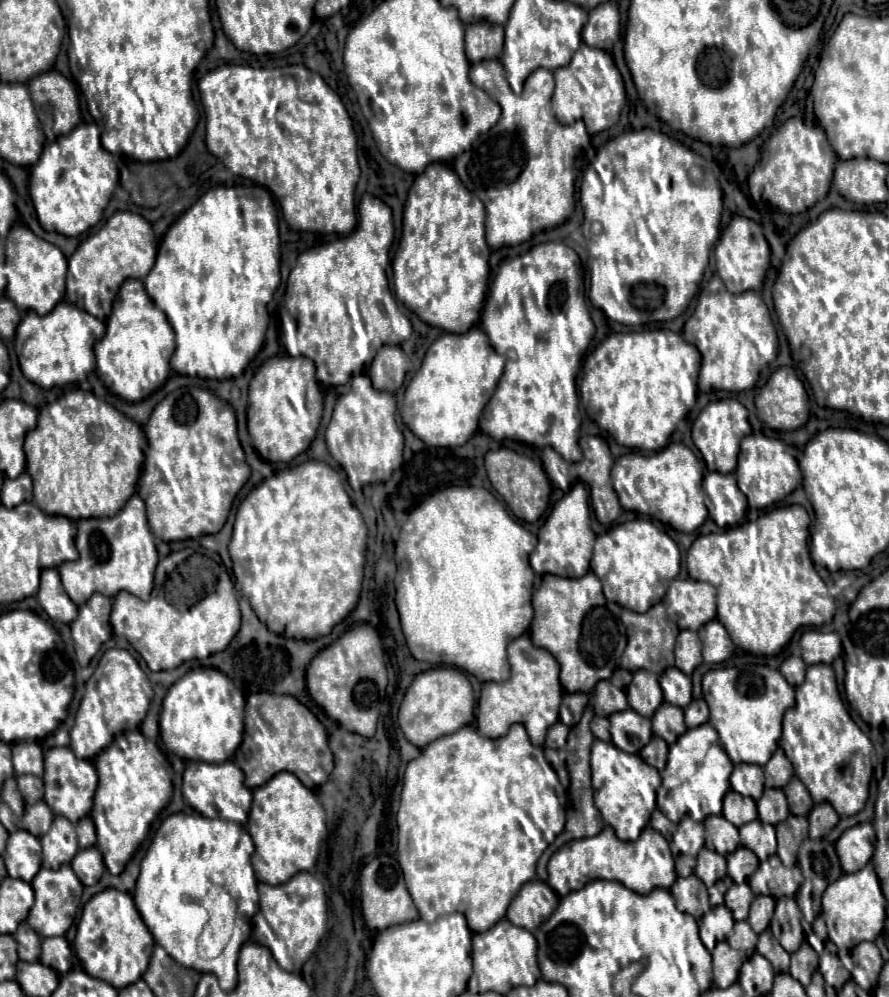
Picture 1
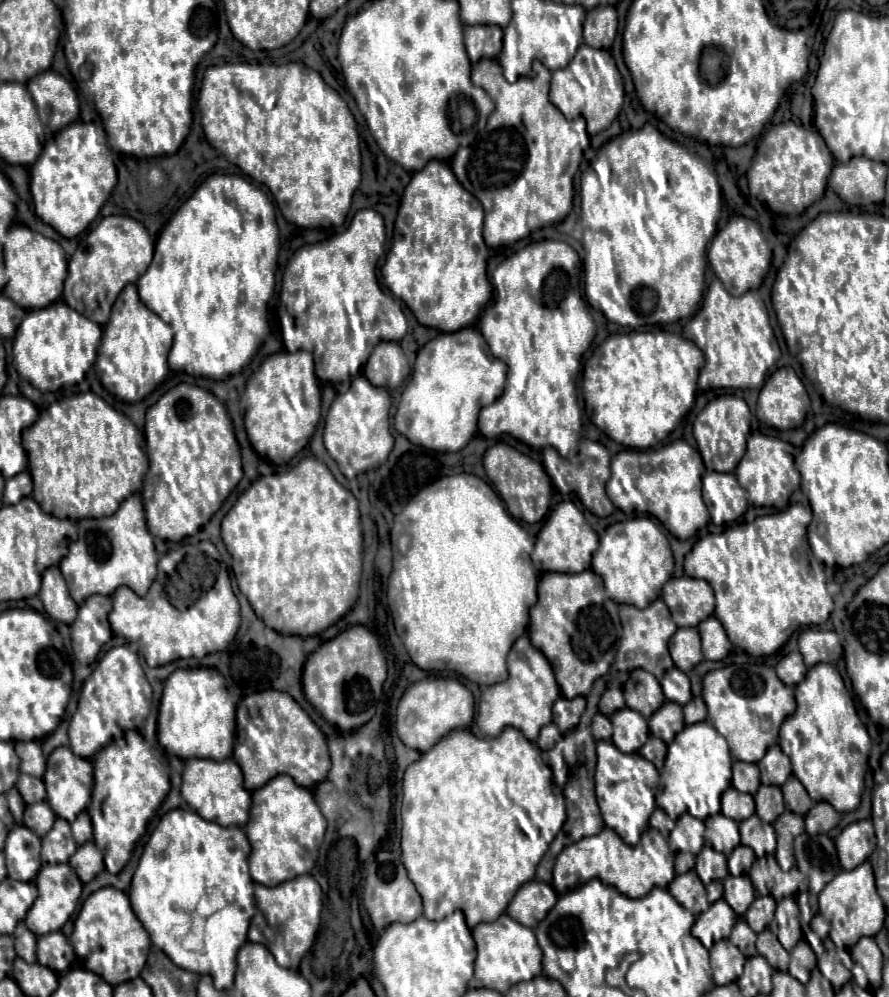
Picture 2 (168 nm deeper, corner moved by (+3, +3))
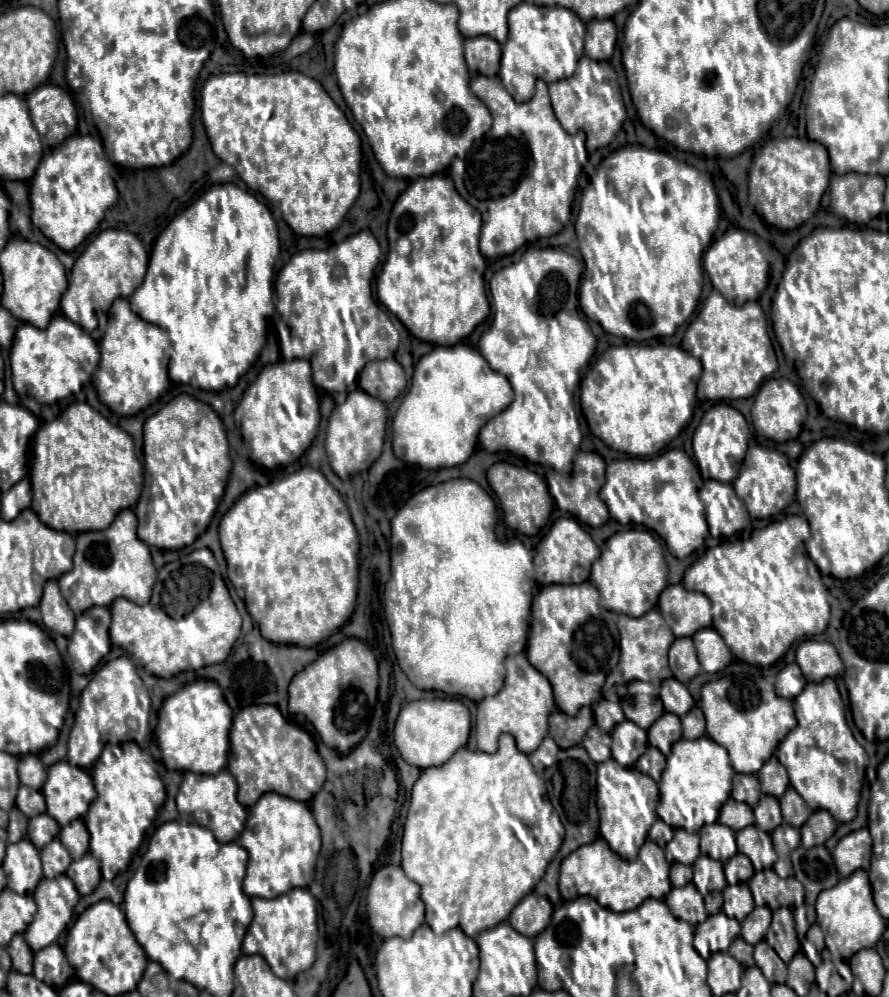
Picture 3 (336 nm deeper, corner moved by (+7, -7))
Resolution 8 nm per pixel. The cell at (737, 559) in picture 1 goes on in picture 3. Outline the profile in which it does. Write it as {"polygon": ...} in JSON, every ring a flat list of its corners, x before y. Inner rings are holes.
{"polygon":[[787,515,781,520,771,522,770,526,764,528,764,530,754,530,747,540,733,538,722,542,722,544,716,546,716,548,708,548,708,550,704,552,704,556,700,556,700,558,684,572,684,580,682,580,684,588,702,592,702,594,706,594,706,596,710,598,710,602,712,602,712,616,714,616,714,628,720,632,720,636,724,636,724,642,728,644,730,652,732,652,736,658,740,658,740,660,744,660,744,662,748,662,748,664,754,664,754,666,770,666,770,664,774,664,776,660,780,660,780,658,786,654,786,650,790,648,790,644,792,644,794,640,798,640,798,638,802,638,802,636,822,634,822,632,826,630,828,620,830,620,830,606,828,606,828,598,826,598,828,592,826,592,826,588,824,588,824,584,822,584,819,569,809,555,804,552,804,548,800,546,800,544,804,544,804,541,807,540,807,536,810,536,810,530,808,530,806,518,799,515]]}

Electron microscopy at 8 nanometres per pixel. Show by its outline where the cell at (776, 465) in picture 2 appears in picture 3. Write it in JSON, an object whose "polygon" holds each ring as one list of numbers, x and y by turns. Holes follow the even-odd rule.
{"polygon":[[753,444,748,447,742,472,734,480,734,488,752,518,772,518,778,516,796,498,794,468,790,466,788,458,778,450]]}

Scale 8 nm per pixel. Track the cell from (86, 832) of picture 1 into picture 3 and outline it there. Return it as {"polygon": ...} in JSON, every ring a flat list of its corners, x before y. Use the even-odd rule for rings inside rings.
{"polygon":[[74,820,72,824,60,830,60,842,68,848,70,856,78,860,80,856,88,854,88,830,84,828,84,820]]}

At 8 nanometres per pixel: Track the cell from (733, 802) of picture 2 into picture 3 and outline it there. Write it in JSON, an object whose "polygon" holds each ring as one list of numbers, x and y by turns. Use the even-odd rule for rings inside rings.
{"polygon":[[728,798,726,804,724,804,724,808,720,810,718,822,738,832,738,830,754,824,754,814,752,814,752,808,748,804,736,802,736,800]]}

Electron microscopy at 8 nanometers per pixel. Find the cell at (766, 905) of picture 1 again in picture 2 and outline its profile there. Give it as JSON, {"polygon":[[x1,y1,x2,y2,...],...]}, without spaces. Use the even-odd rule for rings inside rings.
{"polygon":[[756,896,748,912,744,914,744,920,748,922,748,926,752,926,754,932,762,932,774,918,774,910,776,910,776,902,772,896]]}

